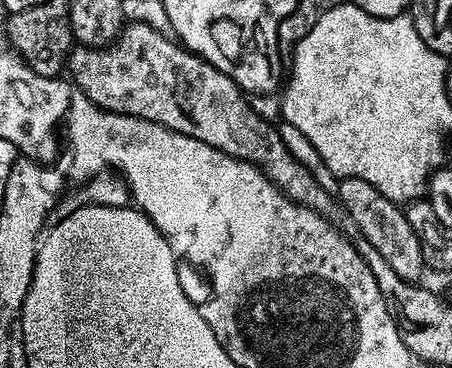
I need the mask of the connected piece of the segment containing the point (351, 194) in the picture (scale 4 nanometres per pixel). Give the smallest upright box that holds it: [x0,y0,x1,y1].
[337,177,425,281]

